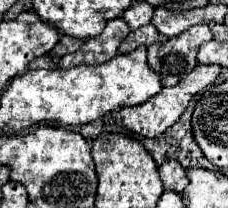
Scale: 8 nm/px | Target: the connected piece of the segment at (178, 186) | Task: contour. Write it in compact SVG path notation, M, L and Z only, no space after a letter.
M169 160L165 164L159 166L159 174L161 174L161 180L163 180L163 186L167 190L173 190L173 192L183 192L189 184L189 178L183 170L183 166L177 162L177 160Z

